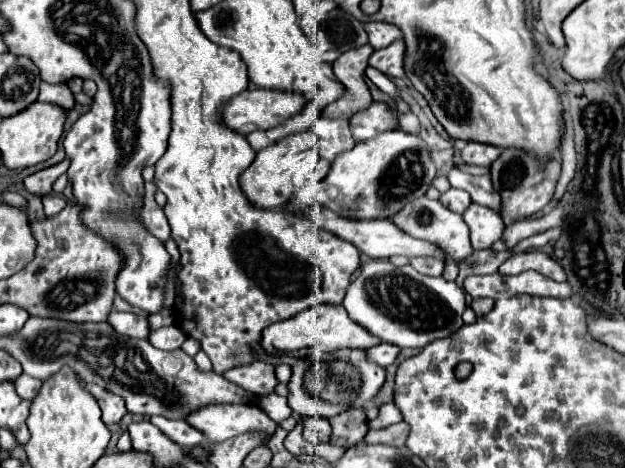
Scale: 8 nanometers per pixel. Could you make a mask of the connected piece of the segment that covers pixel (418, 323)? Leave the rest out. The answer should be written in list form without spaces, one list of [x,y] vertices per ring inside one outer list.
[[[367,260],[367,262],[363,262],[359,278],[353,280],[347,288],[343,306],[355,322],[365,326],[371,334],[379,336],[383,342],[395,344],[399,348],[423,348],[423,346],[431,344],[433,340],[447,338],[447,336],[455,334],[463,326],[461,314],[467,308],[465,292],[455,282],[449,282],[443,276],[433,278],[433,276],[419,274],[409,264],[397,268],[389,260]]]

